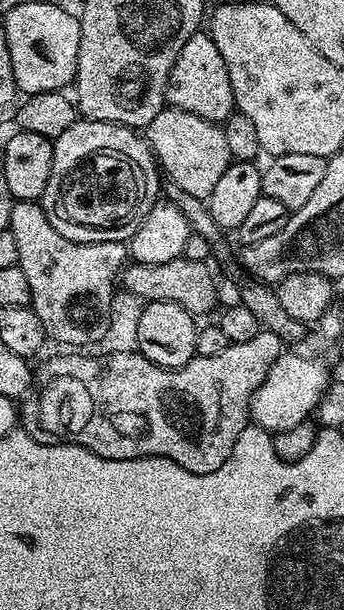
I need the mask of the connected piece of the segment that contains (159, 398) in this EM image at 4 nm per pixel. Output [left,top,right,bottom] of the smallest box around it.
[33,330,283,474]

